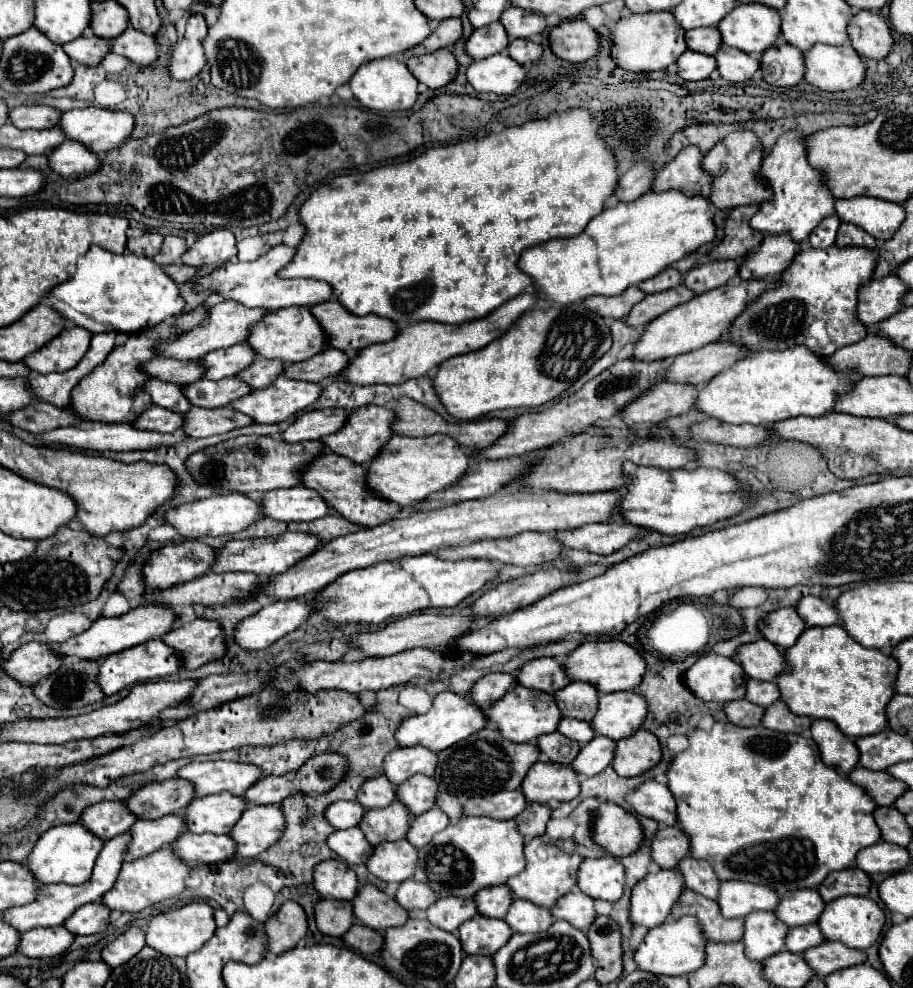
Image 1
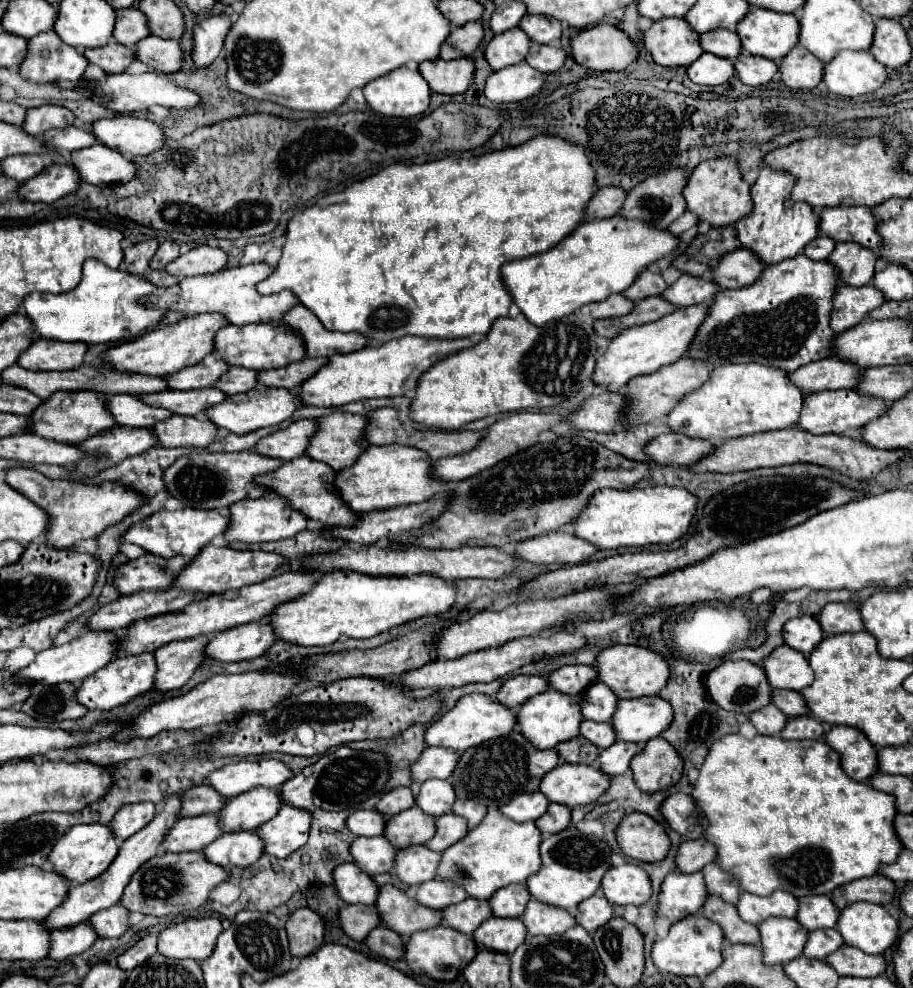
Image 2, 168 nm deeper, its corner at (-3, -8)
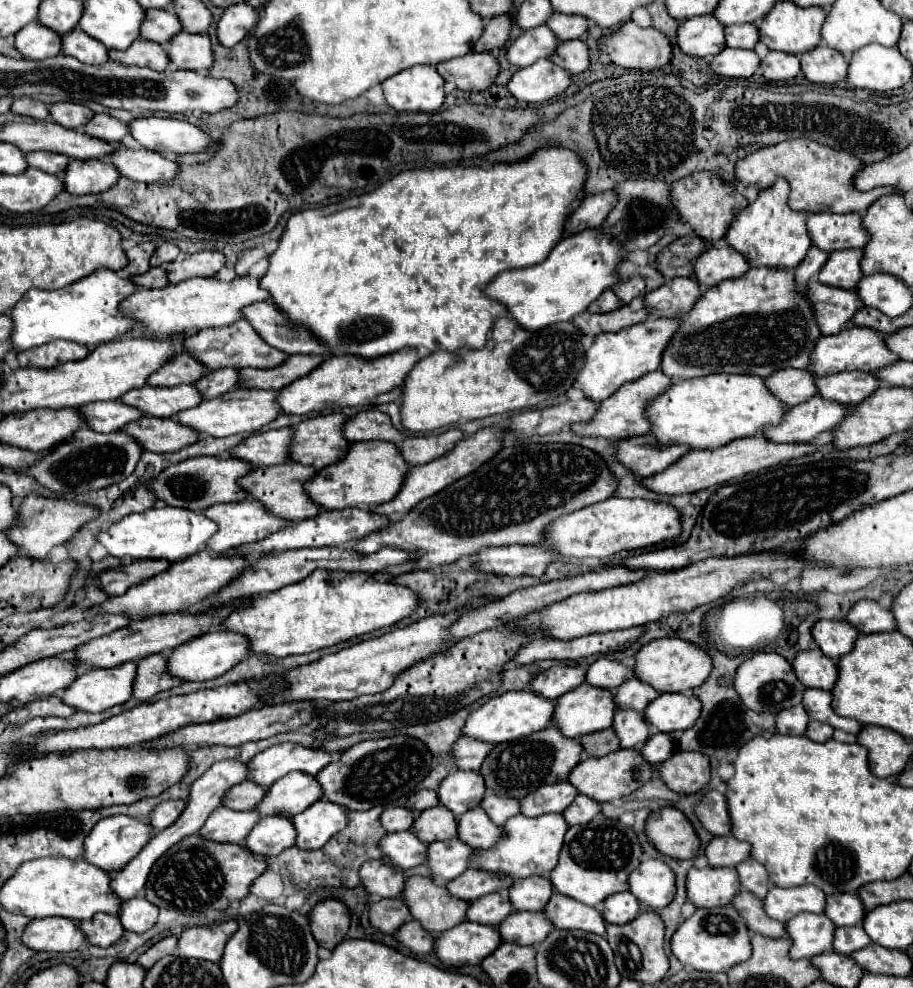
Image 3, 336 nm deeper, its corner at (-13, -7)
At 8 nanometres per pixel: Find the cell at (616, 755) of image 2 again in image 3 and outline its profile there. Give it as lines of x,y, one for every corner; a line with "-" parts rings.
658,732
648,738
648,742
642,746
640,752
648,762
660,764
660,762
666,762
676,752
676,742
674,742
672,734

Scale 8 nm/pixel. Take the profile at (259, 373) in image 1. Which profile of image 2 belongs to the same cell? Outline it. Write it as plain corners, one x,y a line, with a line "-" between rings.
230,367
228,373
216,383
216,387
222,389
226,395
246,393
258,385
256,375
258,371
244,371
244,367

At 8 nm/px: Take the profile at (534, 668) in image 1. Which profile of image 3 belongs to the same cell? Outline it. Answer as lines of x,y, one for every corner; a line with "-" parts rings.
600,658
588,668
586,682
598,688
616,690
622,682
630,680
632,676
634,676
634,670
630,666
624,666
622,662
614,662
608,658

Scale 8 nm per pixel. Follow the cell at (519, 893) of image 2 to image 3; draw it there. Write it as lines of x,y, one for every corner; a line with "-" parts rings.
530,876
516,880
510,888
510,900
514,910
544,910
546,902
552,896
552,882
544,876

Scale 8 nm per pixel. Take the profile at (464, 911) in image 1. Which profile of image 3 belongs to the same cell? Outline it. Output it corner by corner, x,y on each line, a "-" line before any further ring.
494,892
488,896
482,896
474,900
466,912
470,922
478,924
488,924
488,926
498,926
508,914
512,912
512,902
506,894

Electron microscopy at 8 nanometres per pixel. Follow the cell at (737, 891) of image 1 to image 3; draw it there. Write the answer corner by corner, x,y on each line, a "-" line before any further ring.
772,886
764,898
764,910
770,918
788,922
800,912
822,912
826,908
826,894
818,886
780,888

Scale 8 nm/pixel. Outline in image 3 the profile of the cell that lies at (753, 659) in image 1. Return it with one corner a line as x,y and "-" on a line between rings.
820,648
812,650
802,650
796,654
792,660
794,672
800,678
800,682
808,688
822,688
822,690
832,690
836,680
838,680
838,666
832,658
824,656

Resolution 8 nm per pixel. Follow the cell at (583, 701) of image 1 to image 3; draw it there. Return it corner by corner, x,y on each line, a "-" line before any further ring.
638,678
626,680
616,690
616,702
618,702
618,708
622,708
622,710
632,708
632,710
642,712
658,696
660,696
660,692
652,690
652,686
646,686
646,682
642,682

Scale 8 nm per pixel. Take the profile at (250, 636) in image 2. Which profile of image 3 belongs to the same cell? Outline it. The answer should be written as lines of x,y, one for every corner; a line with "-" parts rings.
214,630
200,634
192,638
190,642
180,644
168,654
168,674
182,680
182,682
204,682
204,680
214,680
228,672
232,666
236,666
240,660
248,656
248,642
242,634
226,632
226,630

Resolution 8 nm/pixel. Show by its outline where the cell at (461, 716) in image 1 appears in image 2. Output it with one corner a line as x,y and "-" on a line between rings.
472,693
472,695
464,695
462,699
458,699
458,703
450,711
446,711
438,721
434,721
426,729
424,743
426,743
426,747
444,747
444,749
462,753
468,747
476,747
488,739
506,735
514,727
514,723
516,723
514,713
508,707
496,703
492,697

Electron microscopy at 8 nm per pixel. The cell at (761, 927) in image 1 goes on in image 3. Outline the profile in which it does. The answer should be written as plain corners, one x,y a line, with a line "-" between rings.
802,912
786,924
786,932
792,938
790,958
814,958
824,952
832,952
834,922
826,914

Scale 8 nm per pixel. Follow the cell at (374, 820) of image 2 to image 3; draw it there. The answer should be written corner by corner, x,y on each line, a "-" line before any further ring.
392,806
386,808
382,812
382,826
388,832
400,832
400,830
410,830
414,824
416,812
408,810
408,808
400,808
400,806

